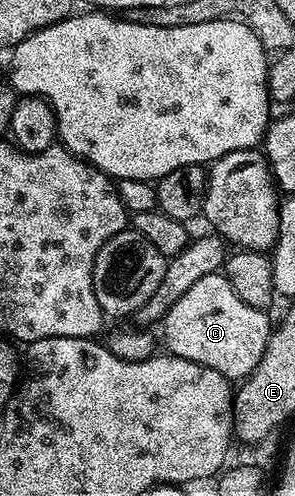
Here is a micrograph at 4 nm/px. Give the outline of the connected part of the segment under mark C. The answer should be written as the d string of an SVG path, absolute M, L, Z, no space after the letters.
M214 272L205 278L201 278L201 282L196 282L187 293L181 298L177 298L177 302L173 302L173 306L167 311L167 315L161 321L161 329L163 328L163 336L161 332L161 340L167 343L166 351L172 356L180 356L189 362L197 362L201 366L209 366L209 370L217 370L217 374L221 374L226 380L232 382L242 382L247 379L247 376L257 366L257 362L261 362L261 358L265 354L265 346L269 342L273 331L273 320L267 317L268 313L262 308L254 308L249 306L249 302L241 302L241 298L237 298L237 294L233 294L233 286L229 286L227 277Z

